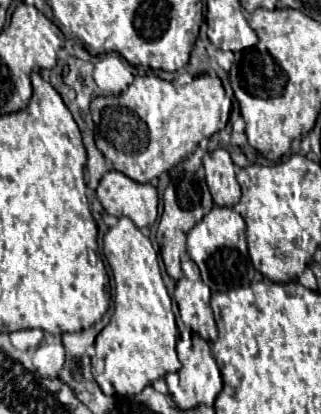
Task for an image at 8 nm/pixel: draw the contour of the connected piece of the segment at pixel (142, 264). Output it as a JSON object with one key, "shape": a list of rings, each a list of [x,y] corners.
{"shape":[[[126,216],[104,236],[104,254],[115,283],[114,314],[95,340],[92,374],[104,394],[134,396],[148,384],[180,370],[176,356],[176,318],[162,282],[159,254]]]}

